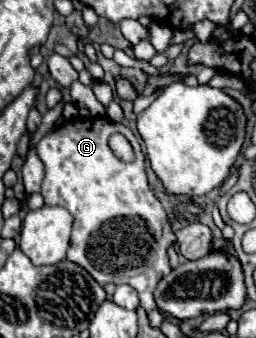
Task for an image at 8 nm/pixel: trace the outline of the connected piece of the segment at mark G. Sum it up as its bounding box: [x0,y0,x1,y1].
[38,115,174,285]

